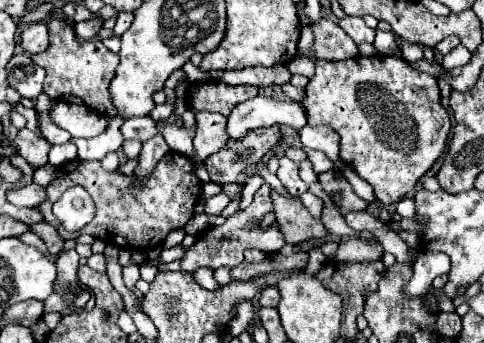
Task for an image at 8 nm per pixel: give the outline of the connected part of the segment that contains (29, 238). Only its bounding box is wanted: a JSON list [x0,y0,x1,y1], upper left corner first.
[18,231,56,261]

